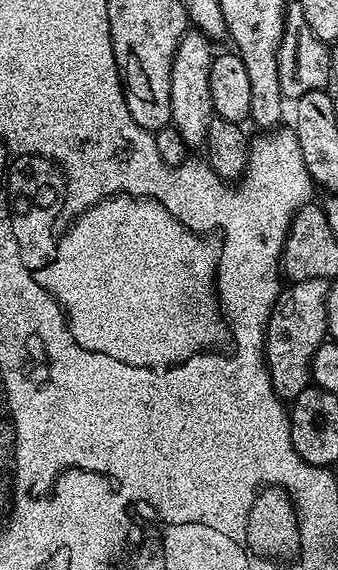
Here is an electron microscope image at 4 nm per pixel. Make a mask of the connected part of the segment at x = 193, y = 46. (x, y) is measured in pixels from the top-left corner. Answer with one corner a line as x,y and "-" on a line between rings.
195,29
187,30
172,61
170,78
170,121
172,126
184,137
187,148
201,148
206,142
206,130
211,119
215,118
210,88
210,70
215,52
210,51
211,40

